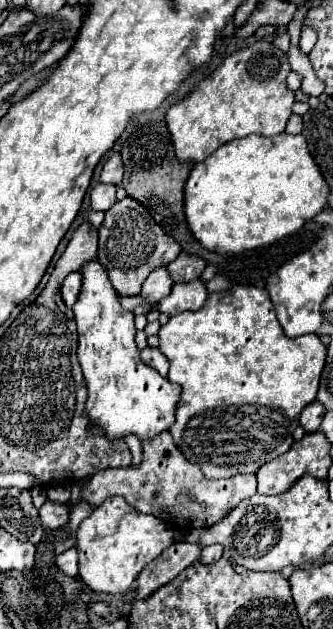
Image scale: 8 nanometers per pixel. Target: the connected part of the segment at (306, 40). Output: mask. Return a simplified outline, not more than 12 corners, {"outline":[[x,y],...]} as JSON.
{"outline":[[301,28],[299,48],[307,54],[315,46],[315,30]]}

